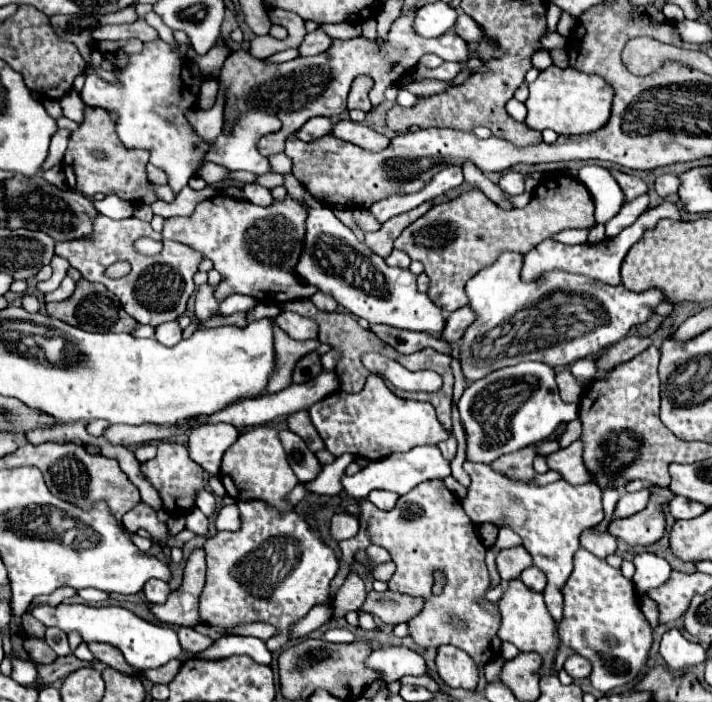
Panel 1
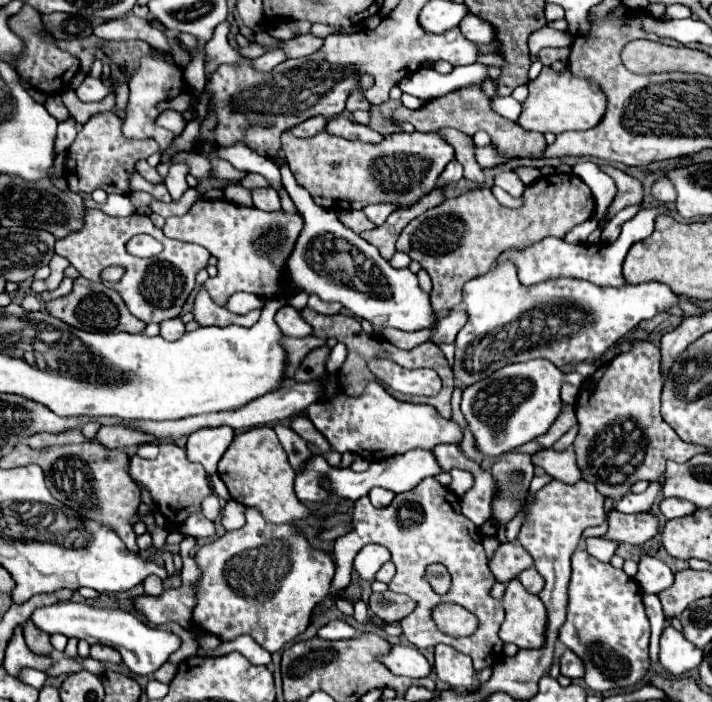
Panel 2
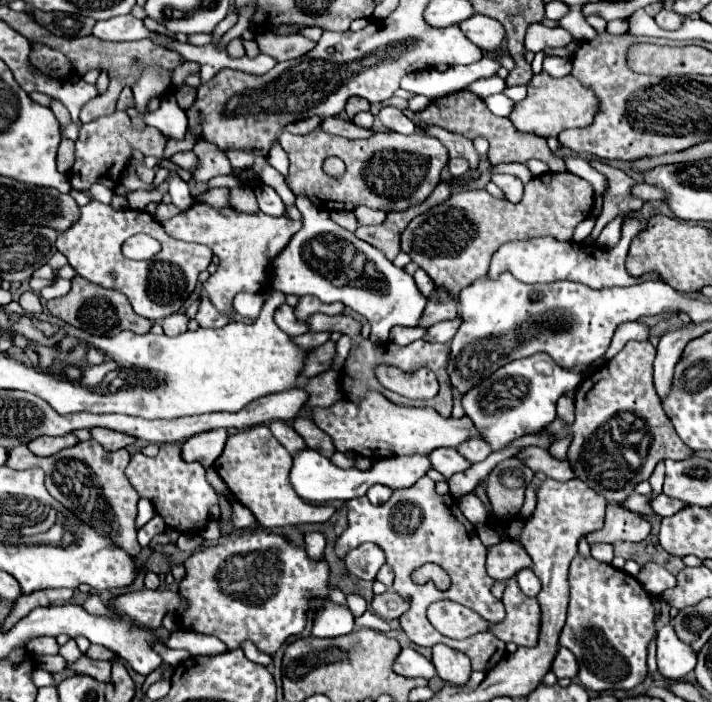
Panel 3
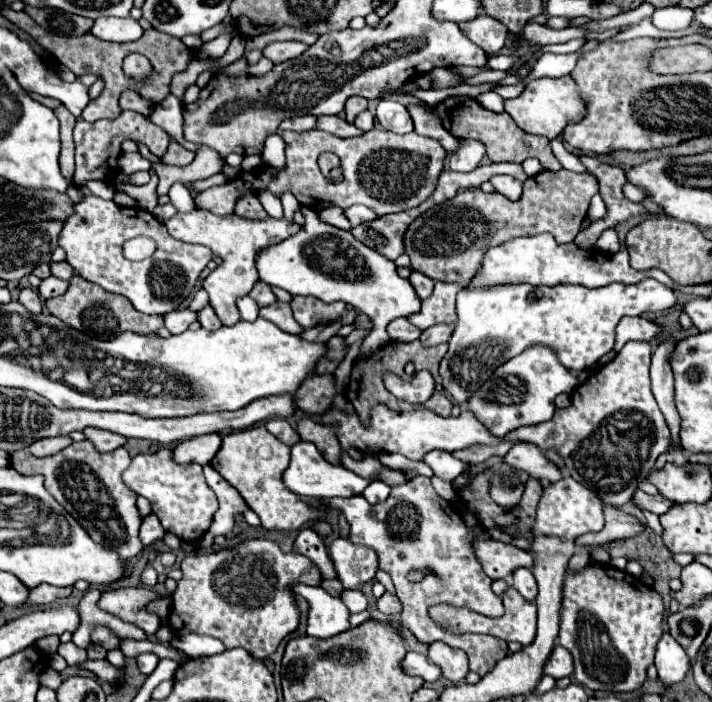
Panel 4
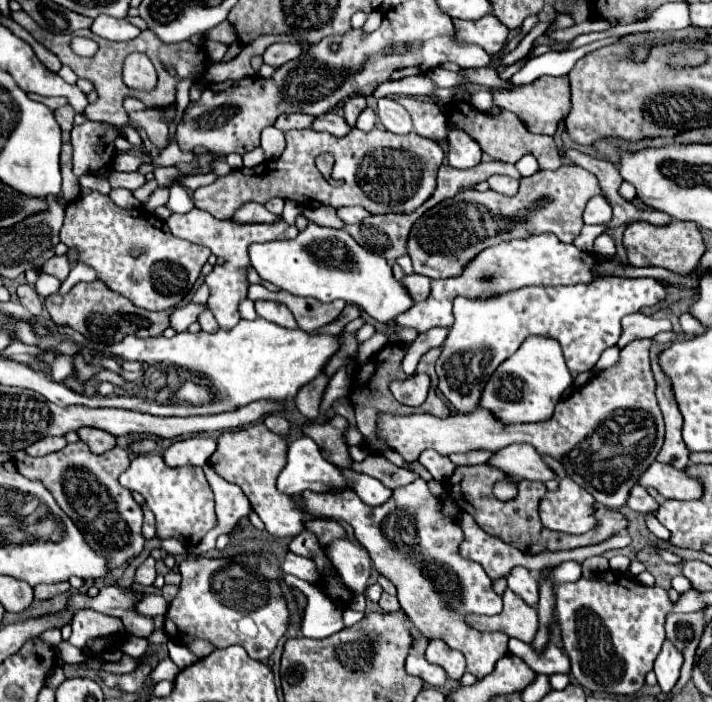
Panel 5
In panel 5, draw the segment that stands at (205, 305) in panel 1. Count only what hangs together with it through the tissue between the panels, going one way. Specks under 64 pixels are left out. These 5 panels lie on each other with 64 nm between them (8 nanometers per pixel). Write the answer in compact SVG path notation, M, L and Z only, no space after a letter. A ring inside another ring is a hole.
M210 310L202 312L202 314L198 316L198 322L200 322L200 326L202 326L204 332L216 332L216 330L218 330L218 324L216 324L214 316L210 314Z

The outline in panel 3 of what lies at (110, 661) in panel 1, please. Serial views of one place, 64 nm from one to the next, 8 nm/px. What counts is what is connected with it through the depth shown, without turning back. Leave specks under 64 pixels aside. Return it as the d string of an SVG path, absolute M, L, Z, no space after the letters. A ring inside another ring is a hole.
M92 644L92 646L88 648L86 656L88 656L88 658L94 658L94 660L112 660L114 652L110 652L110 650L102 648L102 646L96 646L96 644Z

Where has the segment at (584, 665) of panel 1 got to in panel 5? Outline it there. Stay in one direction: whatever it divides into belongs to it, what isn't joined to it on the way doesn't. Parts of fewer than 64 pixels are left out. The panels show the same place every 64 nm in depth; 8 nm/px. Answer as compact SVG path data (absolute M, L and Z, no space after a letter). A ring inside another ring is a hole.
M510 638L508 648L514 656L522 658L536 674L568 674L570 672L570 660L566 658L566 652L560 650L554 642L548 642L540 652L534 650L532 644L526 644L522 640Z

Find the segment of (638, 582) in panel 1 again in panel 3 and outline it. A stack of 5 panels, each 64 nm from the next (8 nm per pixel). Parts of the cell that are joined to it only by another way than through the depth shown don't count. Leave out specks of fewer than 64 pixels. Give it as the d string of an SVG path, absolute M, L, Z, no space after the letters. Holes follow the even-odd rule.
M646 564L638 574L638 582L642 582L642 586L646 586L654 596L676 586L676 578L658 564Z

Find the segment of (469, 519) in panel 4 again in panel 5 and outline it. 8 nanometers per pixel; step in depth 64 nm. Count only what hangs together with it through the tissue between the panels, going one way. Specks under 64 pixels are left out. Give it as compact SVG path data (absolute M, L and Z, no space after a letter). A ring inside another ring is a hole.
M460 514L460 516L458 516L458 526L460 526L462 532L464 532L464 540L462 540L462 544L460 544L460 554L462 554L464 558L468 558L468 560L474 560L474 562L482 564L482 568L486 570L486 574L488 574L492 580L502 578L502 576L508 576L508 572L510 572L512 568L516 568L516 566L524 566L526 570L530 570L530 574L540 576L540 572L542 572L546 566L554 566L554 564L560 564L560 562L564 562L564 560L584 562L588 556L596 556L596 554L602 554L602 552L612 550L612 548L624 548L624 546L628 546L630 540L632 540L630 534L624 530L624 532L620 532L620 534L616 534L616 536L612 536L612 538L604 540L602 544L596 544L596 546L576 548L576 550L570 550L570 552L550 552L550 554L536 554L536 556L530 556L530 554L524 554L524 552L520 552L518 548L506 544L504 540L486 534L486 532L474 522L474 518L470 518L470 514Z

